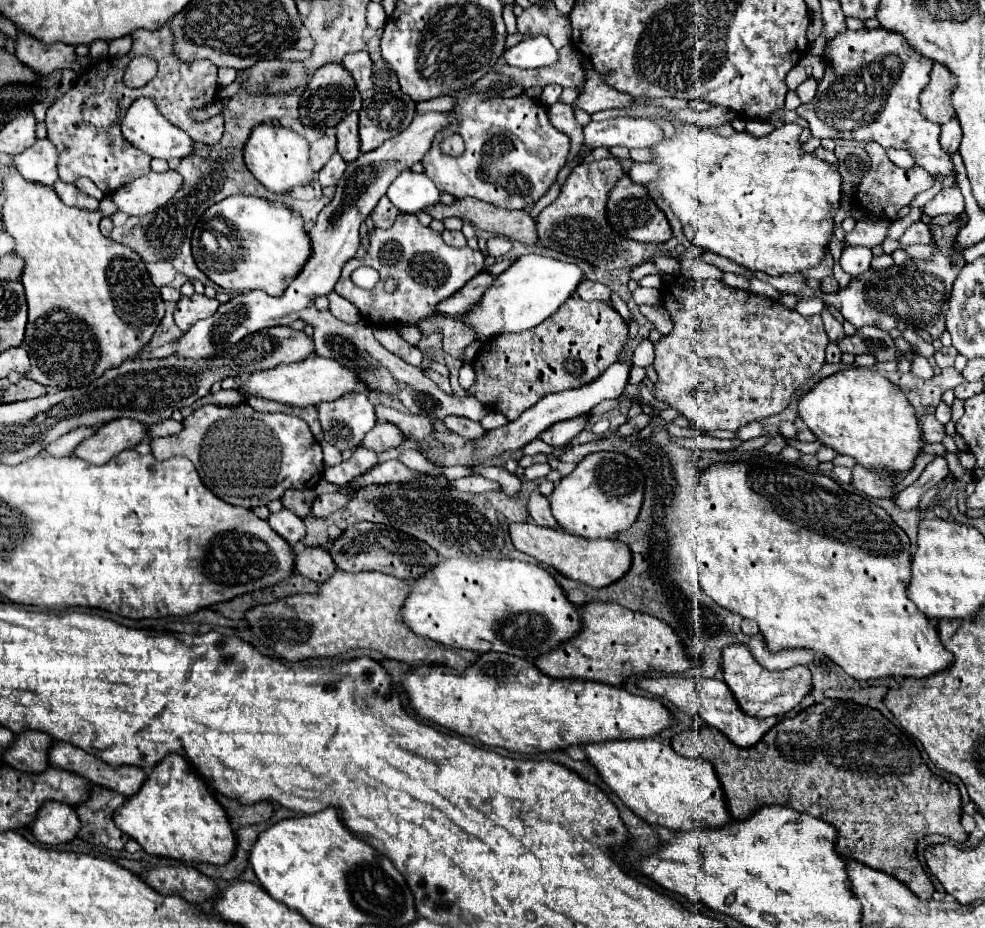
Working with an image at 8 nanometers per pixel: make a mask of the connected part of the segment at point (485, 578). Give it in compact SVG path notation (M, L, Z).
M442 559L424 575L410 581L408 597L400 609L400 619L416 635L438 641L446 647L470 651L514 653L534 661L538 655L556 647L562 639L570 639L578 631L578 609L566 599L554 577L538 565L518 559Z

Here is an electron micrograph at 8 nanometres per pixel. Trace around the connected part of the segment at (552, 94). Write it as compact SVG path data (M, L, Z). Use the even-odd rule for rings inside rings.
M546 85L544 91L542 91L542 105L550 107L552 103L556 103L556 99L560 97L560 93L562 93L560 85Z

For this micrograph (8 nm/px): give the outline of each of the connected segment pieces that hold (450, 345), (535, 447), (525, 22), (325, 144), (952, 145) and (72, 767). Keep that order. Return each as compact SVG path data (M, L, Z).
M442 315L438 329L444 331L444 351L452 357L458 357L458 359L462 359L464 347L468 347L472 341L478 339L476 331L458 317L444 317Z
M534 439L530 441L528 445L522 447L522 453L524 455L538 455L538 453L553 454L556 458L559 458L565 452L565 448L554 448L550 445L546 445L542 439Z
M540 1L530 5L518 17L518 31L524 35L547 35L560 50L571 41L571 24L566 15L562 15L554 1Z
M328 133L322 139L314 141L310 147L310 159L312 159L312 167L318 171L320 167L326 165L326 161L334 155L336 151L336 135Z
M952 117L948 123L942 125L942 135L940 135L942 149L948 151L948 153L954 153L958 149L960 139L962 139L962 127L960 127L958 119Z
M54 741L48 751L48 761L54 767L60 767L64 771L76 773L90 783L98 783L102 787L110 787L124 797L130 795L130 791L138 791L138 783L146 777L146 773L136 765L108 765L100 757L86 753L84 749L78 749L64 741Z

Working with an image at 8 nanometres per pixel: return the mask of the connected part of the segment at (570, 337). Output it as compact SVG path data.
M574 297L566 301L566 307L558 309L558 315L552 315L538 327L522 333L502 333L488 339L472 363L476 383L470 393L488 409L506 415L508 421L514 421L526 409L536 405L540 397L576 389L594 381L618 359L626 341L628 323L614 307L604 301L584 301Z

